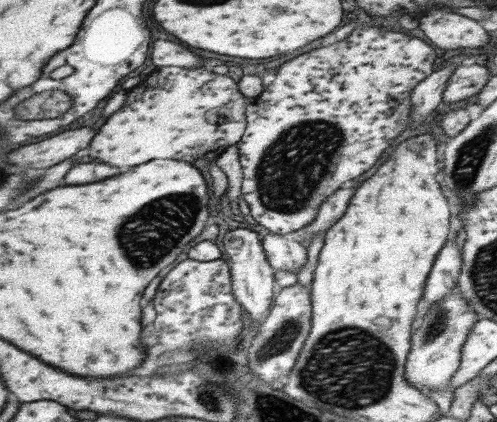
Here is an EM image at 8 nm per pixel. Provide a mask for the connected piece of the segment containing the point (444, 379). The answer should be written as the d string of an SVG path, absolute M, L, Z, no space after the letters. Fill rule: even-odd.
M459 288L449 290L445 298L437 300L413 326L411 332L411 350L405 362L405 380L409 388L429 396L437 396L439 392L447 392L451 388L451 380L461 366L461 348L471 332L471 328L481 320L481 316L471 308L469 300L461 294Z

